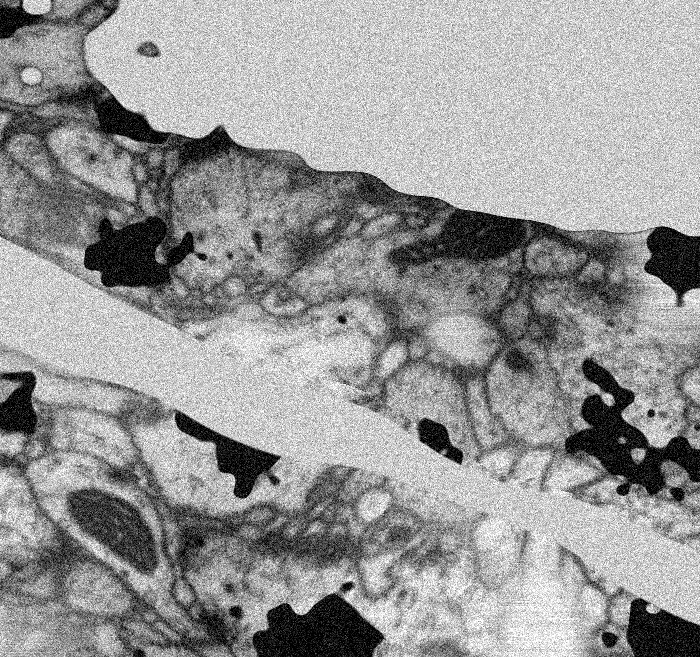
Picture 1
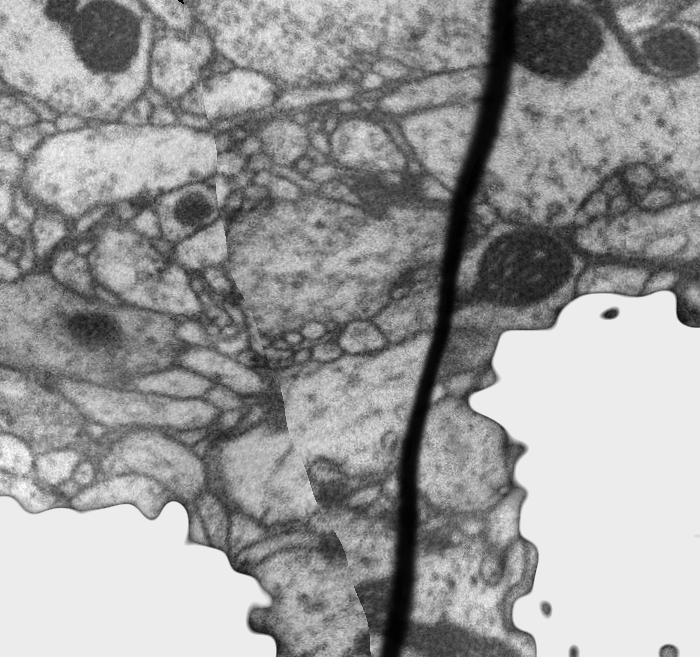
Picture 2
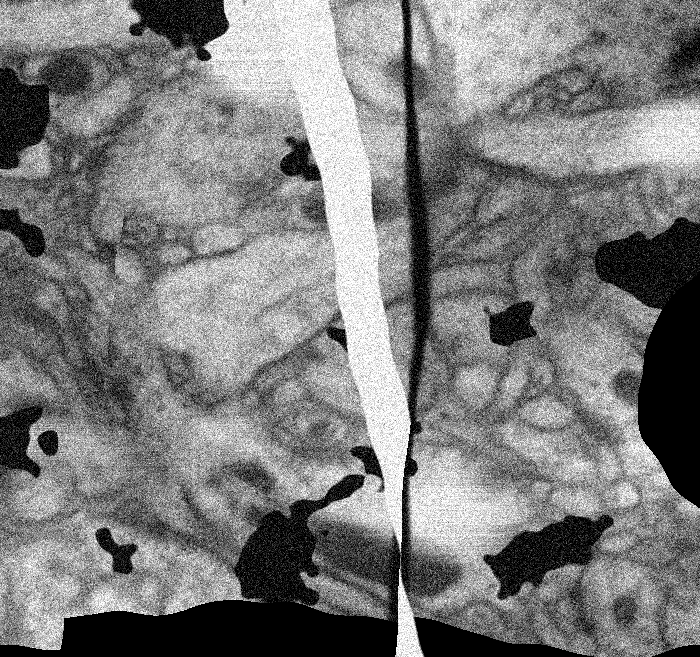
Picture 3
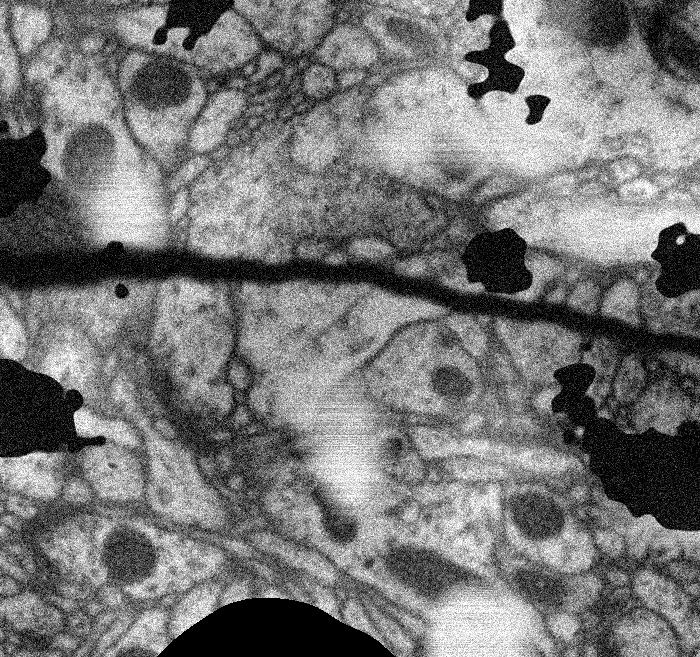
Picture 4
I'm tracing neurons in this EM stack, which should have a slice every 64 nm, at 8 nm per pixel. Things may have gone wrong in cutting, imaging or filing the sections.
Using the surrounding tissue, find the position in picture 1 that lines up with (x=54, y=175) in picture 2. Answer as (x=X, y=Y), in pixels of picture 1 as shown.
(x=4, y=66)

